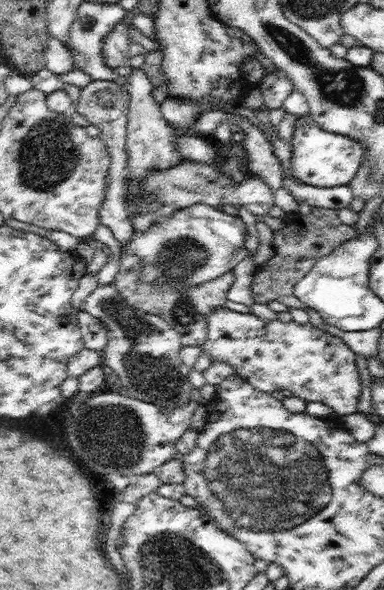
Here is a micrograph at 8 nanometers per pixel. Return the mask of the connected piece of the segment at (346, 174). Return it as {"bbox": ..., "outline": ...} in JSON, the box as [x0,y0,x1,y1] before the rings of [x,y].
{"bbox":[290,120,368,188],"outline":[[[314,120],[312,124],[298,128],[292,134],[290,164],[292,164],[294,176],[298,176],[300,182],[306,186],[318,186],[318,188],[348,186],[358,176],[358,170],[366,160],[368,160],[366,146],[342,134],[328,134]]]}

